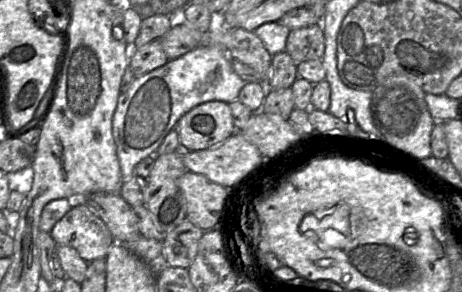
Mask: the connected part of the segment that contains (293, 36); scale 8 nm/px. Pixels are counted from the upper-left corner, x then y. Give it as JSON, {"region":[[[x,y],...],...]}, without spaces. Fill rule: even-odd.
{"region":[[[322,24],[292,29],[286,41],[285,50],[297,64],[322,60],[325,52],[325,39]]]}

